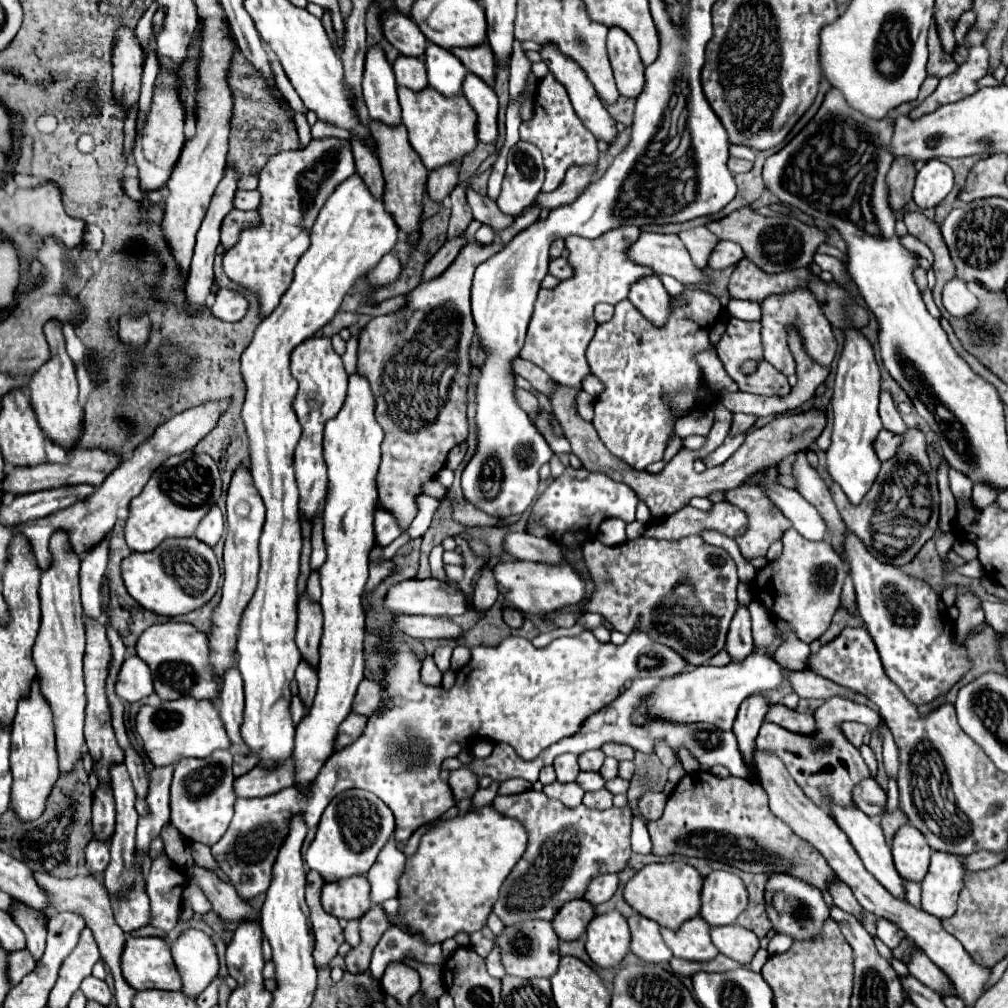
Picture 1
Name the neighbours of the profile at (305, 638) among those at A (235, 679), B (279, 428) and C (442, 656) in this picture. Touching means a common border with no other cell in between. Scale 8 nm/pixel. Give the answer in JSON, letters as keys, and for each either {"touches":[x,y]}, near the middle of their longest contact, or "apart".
{"A":"apart","B":{"touches":[296,632]},"C":"apart"}

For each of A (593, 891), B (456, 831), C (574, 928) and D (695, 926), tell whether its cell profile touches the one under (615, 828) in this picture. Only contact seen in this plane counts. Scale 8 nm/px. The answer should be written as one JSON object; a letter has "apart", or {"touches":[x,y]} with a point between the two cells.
{"A":{"touches":[595,877]},"B":{"touches":[522,854]},"C":{"touches":[565,903]},"D":"apart"}

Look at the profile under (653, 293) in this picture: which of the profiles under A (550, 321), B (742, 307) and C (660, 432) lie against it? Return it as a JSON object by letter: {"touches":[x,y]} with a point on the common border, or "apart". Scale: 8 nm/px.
{"A":{"touches":[635,280]},"B":"apart","C":{"touches":[646,316]}}

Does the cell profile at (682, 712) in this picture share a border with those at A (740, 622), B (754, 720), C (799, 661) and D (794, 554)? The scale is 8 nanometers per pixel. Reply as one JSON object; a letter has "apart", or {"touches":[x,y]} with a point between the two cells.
{"A":{"touches":[752,636]},"B":{"touches":[742,702]},"C":{"touches":[780,662]},"D":{"touches":[766,608]}}

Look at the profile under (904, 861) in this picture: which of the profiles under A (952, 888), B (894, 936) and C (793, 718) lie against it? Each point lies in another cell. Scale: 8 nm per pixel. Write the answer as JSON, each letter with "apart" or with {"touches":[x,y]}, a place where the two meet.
{"A":{"touches":[928,866]},"B":"apart","C":"apart"}

